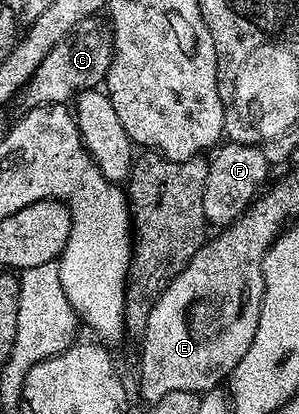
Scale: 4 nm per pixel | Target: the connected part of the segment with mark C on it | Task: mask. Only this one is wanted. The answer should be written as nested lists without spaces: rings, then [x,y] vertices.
[[[97,18],[86,19],[75,27],[73,34],[49,51],[48,57],[44,57],[36,73],[16,96],[16,103],[22,106],[23,112],[33,107],[65,104],[79,91],[93,90],[105,82],[113,59],[113,36],[99,21]]]

